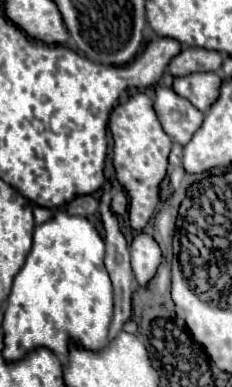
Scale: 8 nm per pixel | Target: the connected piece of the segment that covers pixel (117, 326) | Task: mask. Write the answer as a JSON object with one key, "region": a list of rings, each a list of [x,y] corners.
{"region":[[[105,185],[105,193],[101,197],[101,219],[105,227],[105,267],[109,269],[111,281],[113,281],[113,295],[115,295],[115,313],[109,327],[109,341],[117,337],[117,333],[123,329],[125,321],[131,317],[131,293],[133,293],[133,271],[129,267],[129,247],[125,237],[119,231],[117,217],[111,211],[111,197],[109,197],[111,185]]]}

